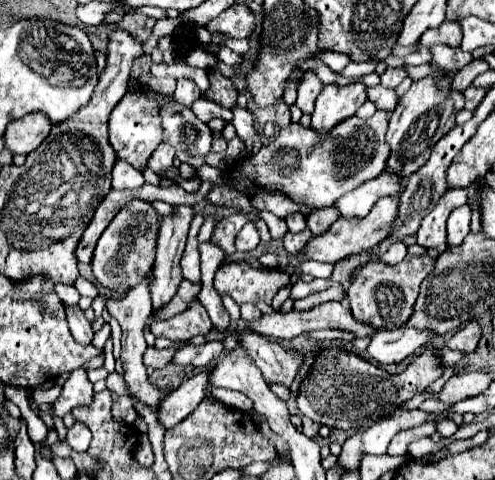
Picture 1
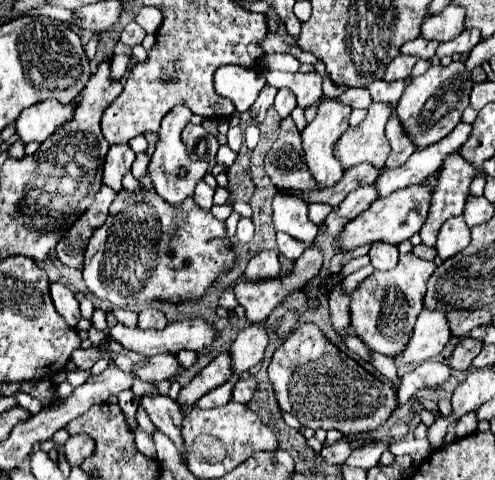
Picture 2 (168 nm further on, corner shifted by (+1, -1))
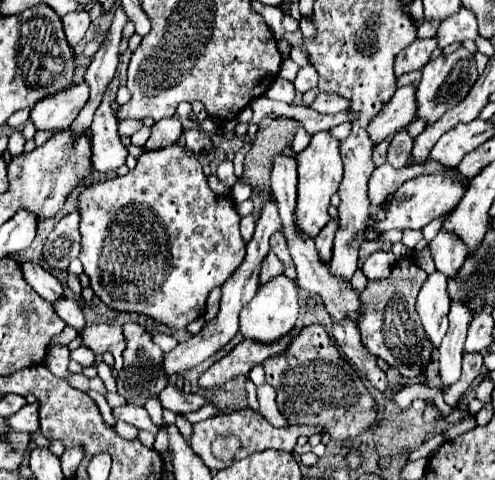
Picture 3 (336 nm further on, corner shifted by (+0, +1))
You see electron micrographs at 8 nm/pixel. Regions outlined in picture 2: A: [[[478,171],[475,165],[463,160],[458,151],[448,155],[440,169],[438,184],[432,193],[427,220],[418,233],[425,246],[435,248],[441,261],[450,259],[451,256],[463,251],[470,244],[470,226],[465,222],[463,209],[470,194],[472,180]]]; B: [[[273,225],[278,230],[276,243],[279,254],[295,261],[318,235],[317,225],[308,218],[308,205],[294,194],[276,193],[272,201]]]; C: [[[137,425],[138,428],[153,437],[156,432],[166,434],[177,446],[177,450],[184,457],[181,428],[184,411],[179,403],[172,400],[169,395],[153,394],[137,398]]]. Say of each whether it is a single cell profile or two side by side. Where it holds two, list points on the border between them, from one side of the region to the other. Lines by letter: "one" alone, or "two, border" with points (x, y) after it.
A: two, border (462, 215), (453, 215), (439, 228), (434, 246)
B: two, border (278, 232), (284, 231), (307, 244)
C: two, border (138, 406), (146, 413), (158, 430)

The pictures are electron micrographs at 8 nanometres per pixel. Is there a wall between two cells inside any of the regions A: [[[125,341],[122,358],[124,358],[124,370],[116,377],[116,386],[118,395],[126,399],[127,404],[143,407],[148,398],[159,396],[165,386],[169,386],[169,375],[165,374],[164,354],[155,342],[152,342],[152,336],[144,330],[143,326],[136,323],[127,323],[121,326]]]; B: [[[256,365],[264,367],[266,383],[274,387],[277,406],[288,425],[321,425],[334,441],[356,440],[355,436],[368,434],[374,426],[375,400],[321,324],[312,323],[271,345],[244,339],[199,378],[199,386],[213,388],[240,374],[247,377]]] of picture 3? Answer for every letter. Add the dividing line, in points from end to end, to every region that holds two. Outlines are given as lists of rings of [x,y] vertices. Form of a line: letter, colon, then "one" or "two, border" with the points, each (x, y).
A: one
B: two, border (293, 334), (291, 341), (282, 353), (267, 357), (260, 364)

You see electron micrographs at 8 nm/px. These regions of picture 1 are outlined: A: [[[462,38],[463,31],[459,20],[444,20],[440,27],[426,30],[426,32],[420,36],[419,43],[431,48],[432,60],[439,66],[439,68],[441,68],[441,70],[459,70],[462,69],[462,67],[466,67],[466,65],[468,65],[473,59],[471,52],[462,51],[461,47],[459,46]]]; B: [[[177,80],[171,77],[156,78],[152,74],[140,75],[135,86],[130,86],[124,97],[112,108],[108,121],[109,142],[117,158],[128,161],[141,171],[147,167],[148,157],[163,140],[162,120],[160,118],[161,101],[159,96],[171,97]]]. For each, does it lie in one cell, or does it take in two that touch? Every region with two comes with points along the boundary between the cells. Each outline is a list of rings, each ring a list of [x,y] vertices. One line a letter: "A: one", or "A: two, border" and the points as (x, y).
A: two, border (458, 46), (435, 44), (430, 47)
B: one

